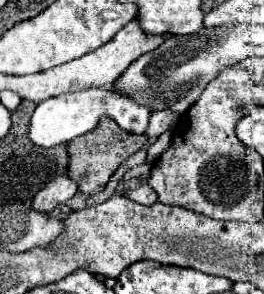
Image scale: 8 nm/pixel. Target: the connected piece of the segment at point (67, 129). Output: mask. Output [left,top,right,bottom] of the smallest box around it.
[28,88,150,148]

